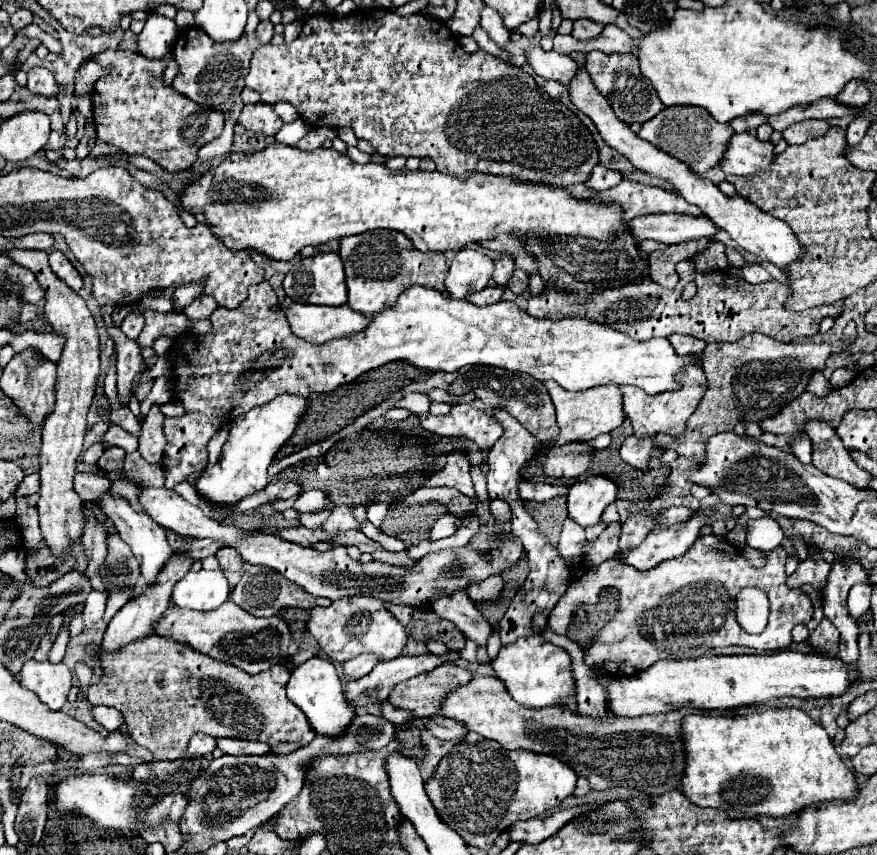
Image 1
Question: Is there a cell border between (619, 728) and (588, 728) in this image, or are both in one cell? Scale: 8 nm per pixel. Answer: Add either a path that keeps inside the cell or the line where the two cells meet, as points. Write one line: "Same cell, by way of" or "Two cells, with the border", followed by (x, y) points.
Same cell, by way of (604, 729)

